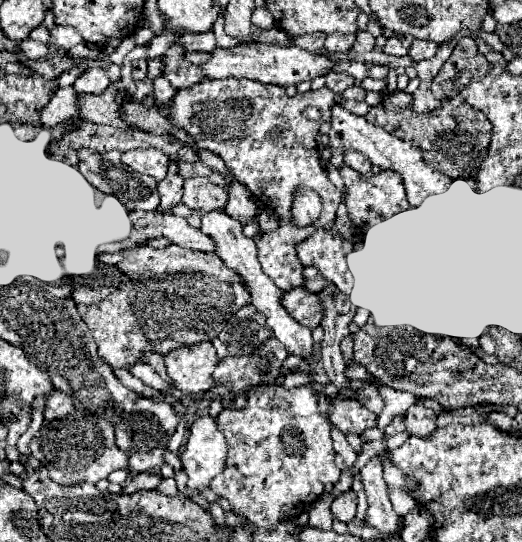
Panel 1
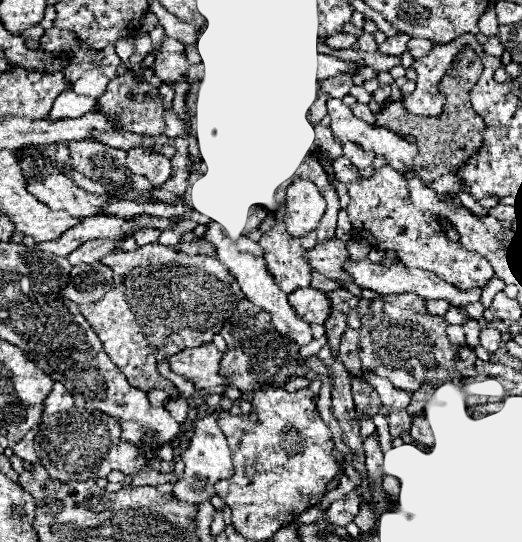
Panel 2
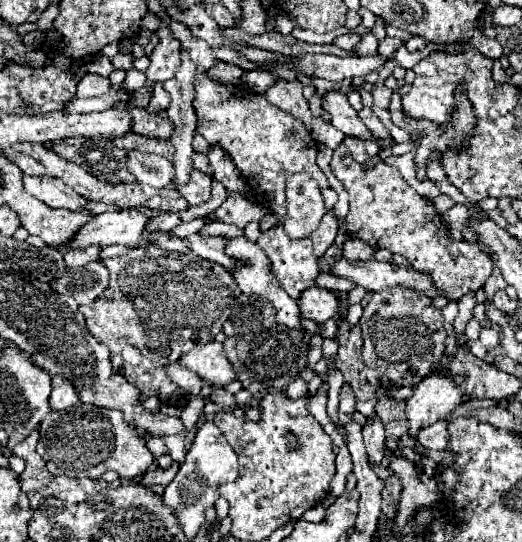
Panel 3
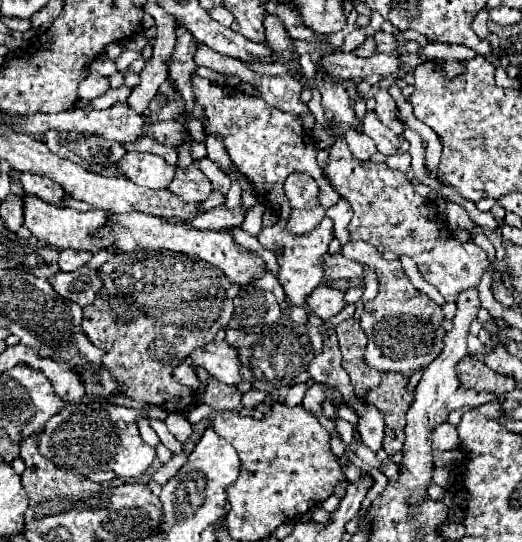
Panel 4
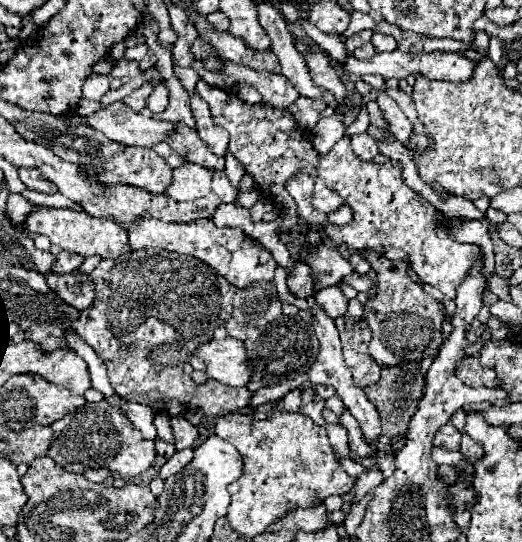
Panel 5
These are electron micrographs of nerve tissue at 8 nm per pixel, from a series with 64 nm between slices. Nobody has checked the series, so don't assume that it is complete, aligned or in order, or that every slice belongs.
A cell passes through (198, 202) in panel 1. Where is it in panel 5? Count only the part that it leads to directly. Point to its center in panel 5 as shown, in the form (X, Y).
(190, 182)

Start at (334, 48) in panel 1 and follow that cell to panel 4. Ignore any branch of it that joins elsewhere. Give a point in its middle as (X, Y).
(355, 39)

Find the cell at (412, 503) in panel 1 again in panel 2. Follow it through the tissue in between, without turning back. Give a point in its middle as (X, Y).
(391, 484)

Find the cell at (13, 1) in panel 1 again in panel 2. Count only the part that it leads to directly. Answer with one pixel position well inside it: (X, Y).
(22, 7)

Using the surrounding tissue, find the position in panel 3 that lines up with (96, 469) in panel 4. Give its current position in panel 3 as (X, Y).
(96, 469)

